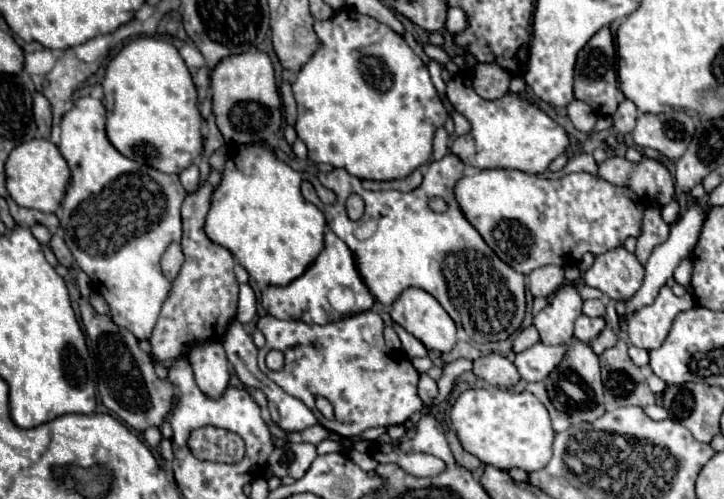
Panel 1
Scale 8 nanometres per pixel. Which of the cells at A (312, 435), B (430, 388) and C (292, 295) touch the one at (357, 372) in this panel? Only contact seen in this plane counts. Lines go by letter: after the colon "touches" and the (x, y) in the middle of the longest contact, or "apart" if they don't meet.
A: touches (323, 426)
B: touches (417, 391)
C: touches (304, 321)

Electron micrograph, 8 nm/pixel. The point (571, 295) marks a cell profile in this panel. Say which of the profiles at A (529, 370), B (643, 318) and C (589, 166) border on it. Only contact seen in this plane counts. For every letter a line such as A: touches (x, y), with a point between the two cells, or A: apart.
A: touches (551, 345)
B: apart
C: apart

